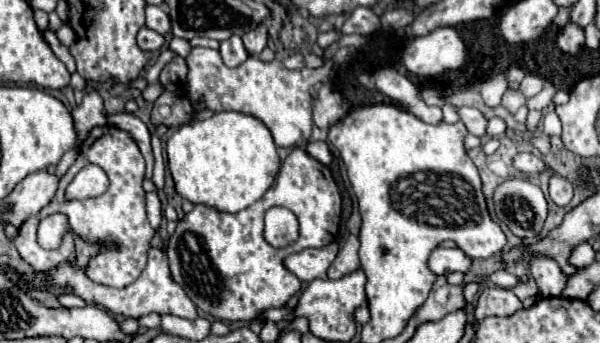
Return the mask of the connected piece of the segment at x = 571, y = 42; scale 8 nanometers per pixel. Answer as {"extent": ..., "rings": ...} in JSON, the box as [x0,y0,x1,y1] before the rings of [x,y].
{"extent":[558,27,584,55],"rings":[[[566,27],[566,31],[562,31],[560,35],[558,35],[558,47],[562,49],[562,53],[566,53],[566,55],[576,55],[582,47],[582,41],[584,41],[584,33],[582,31],[578,31],[576,27]]]}

